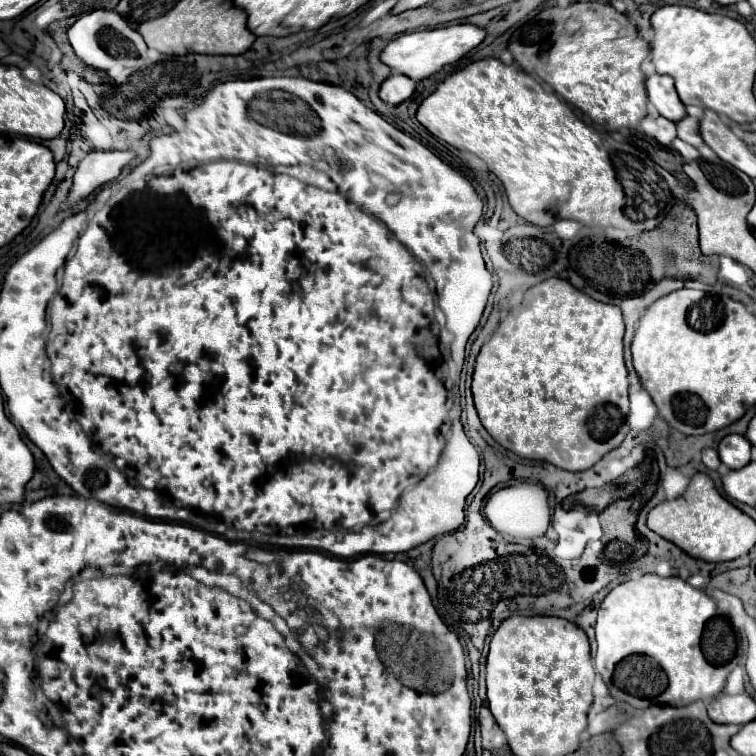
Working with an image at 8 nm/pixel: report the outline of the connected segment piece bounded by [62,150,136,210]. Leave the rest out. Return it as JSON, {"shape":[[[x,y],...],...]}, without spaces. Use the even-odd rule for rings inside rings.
{"shape":[[[134,150],[124,152],[90,152],[86,158],[78,164],[76,174],[72,178],[72,188],[68,192],[66,202],[62,204],[62,210],[76,206],[80,200],[88,198],[96,188],[102,184],[114,180],[120,176],[122,168],[130,164],[136,158]]]}

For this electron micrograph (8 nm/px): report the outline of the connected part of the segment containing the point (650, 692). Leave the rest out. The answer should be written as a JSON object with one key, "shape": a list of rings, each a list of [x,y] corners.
{"shape":[[[656,574],[626,580],[610,590],[598,610],[596,640],[600,648],[596,660],[616,658],[612,686],[646,700],[648,706],[686,706],[720,694],[738,648],[728,616],[722,610],[718,614],[718,606],[708,594],[678,576],[660,578]]]}

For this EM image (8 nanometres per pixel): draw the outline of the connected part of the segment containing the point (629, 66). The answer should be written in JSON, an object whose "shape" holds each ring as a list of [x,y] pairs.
{"shape":[[[574,2],[564,8],[544,8],[534,18],[524,22],[522,28],[516,28],[508,40],[508,50],[522,70],[550,84],[560,98],[582,110],[588,120],[606,132],[614,132],[618,128],[636,128],[646,116],[646,78],[640,70],[640,64],[648,56],[648,48],[648,42],[638,36],[636,26],[626,14],[620,14],[610,4],[600,2]]]}

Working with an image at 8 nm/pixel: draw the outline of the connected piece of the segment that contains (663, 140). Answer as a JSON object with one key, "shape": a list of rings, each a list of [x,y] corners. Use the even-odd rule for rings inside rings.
{"shape":[[[658,116],[656,118],[656,124],[658,124],[658,132],[656,132],[656,140],[662,144],[662,146],[672,146],[672,140],[676,138],[676,124]]]}

